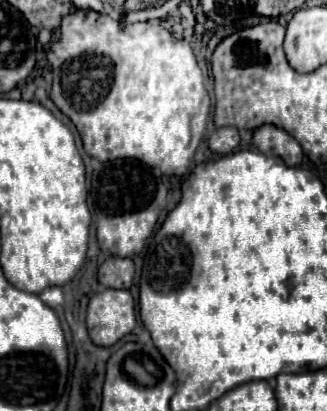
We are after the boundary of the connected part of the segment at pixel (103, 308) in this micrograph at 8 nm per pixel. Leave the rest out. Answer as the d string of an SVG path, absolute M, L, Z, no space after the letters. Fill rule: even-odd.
M104 289L96 293L88 303L86 317L90 339L108 347L128 335L136 325L134 299L126 289Z

